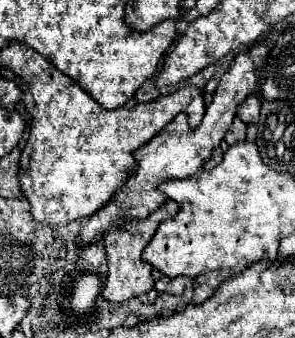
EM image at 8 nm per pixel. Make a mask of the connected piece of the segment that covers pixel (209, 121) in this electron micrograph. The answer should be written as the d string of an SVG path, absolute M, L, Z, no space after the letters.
M278 32L270 34L266 44L252 46L248 52L236 56L230 70L220 80L220 84L214 92L212 104L208 106L208 110L204 114L204 120L196 130L190 130L186 114L178 114L162 132L158 132L150 142L146 142L144 146L140 146L134 152L134 160L138 164L136 170L130 172L128 180L124 182L124 186L120 186L116 190L112 200L106 206L102 206L100 212L92 214L82 224L80 234L76 238L76 246L90 246L102 234L106 234L110 230L110 226L120 224L122 220L130 220L130 218L144 218L150 212L154 212L156 208L160 208L166 200L166 196L162 192L158 192L158 188L156 188L160 182L170 180L170 178L190 178L192 174L198 174L198 172L204 170L204 162L210 158L212 150L220 144L226 130L230 128L232 118L236 116L238 104L248 94L256 92L256 66L260 66L260 62L264 62L264 54L268 52L268 46L272 46L272 42L276 42L276 38L278 38Z

